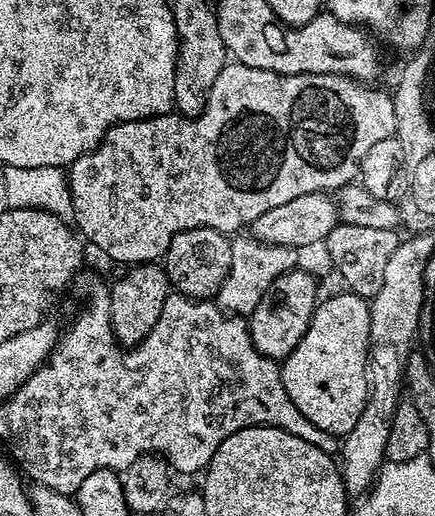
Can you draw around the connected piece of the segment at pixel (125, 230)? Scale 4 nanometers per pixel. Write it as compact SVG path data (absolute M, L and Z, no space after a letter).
M234 60L228 61L221 68L217 80L213 80L206 108L196 118L187 118L183 114L172 112L158 114L156 118L142 118L136 122L119 122L116 126L111 126L95 149L71 163L67 183L71 186L71 209L76 222L74 225L90 245L92 242L105 257L112 258L115 262L158 263L166 255L175 234L208 226L231 236L242 231L239 230L242 226L250 227L261 216L265 216L269 208L281 208L281 204L289 204L289 200L297 200L297 196L338 192L360 177L359 165L363 163L365 152L373 148L373 144L396 133L399 121L395 115L395 99L388 91L386 94L383 90L374 90L375 88L371 84L356 82L346 74L278 74L261 68L249 68Z

